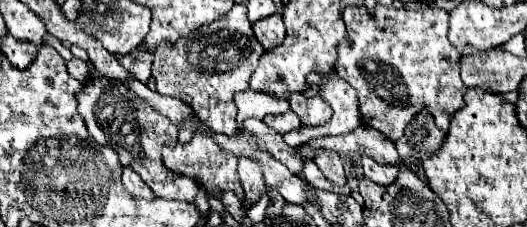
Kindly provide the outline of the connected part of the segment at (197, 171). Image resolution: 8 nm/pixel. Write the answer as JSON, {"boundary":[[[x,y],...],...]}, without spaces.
{"boundary":[[[196,132],[194,138],[188,144],[176,144],[174,148],[164,148],[162,156],[164,156],[166,168],[202,182],[210,194],[220,196],[220,192],[234,192],[234,194],[242,196],[240,178],[238,178],[238,172],[236,172],[238,158],[228,156],[228,152],[220,152],[220,148],[216,148],[216,144],[210,136],[204,136],[202,132]]]}

